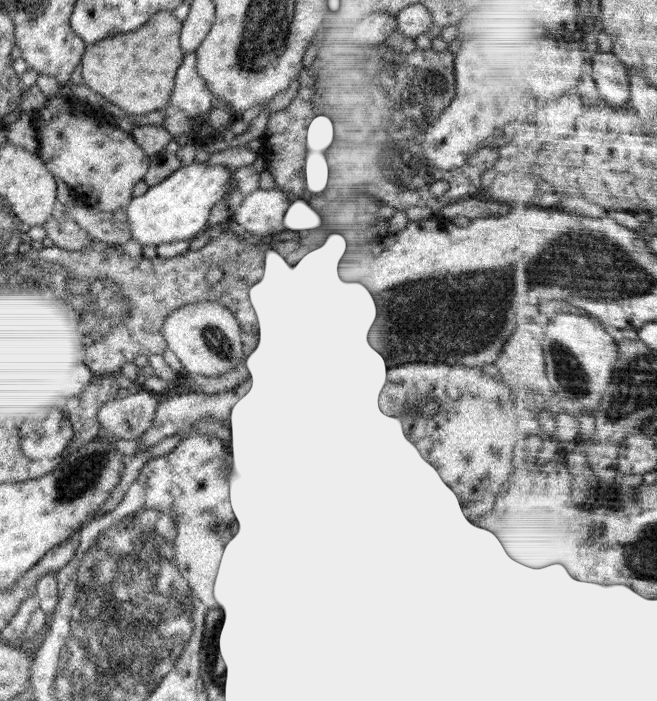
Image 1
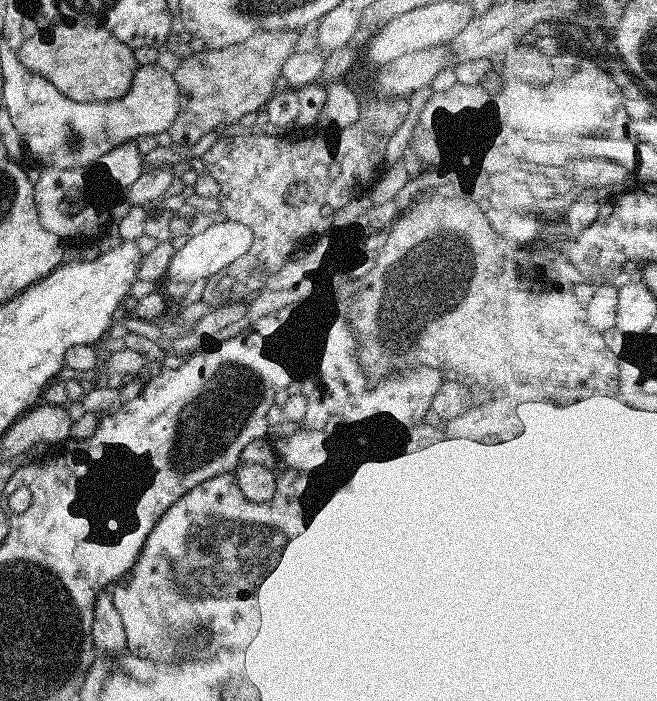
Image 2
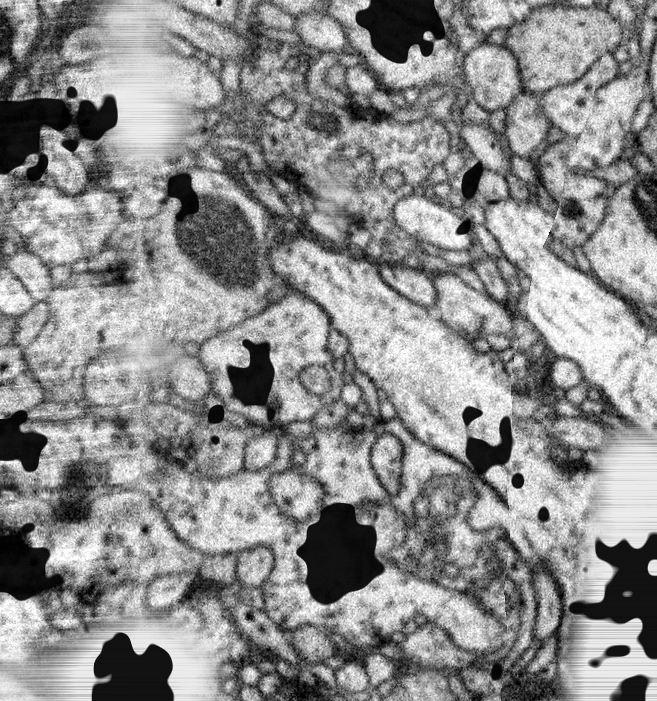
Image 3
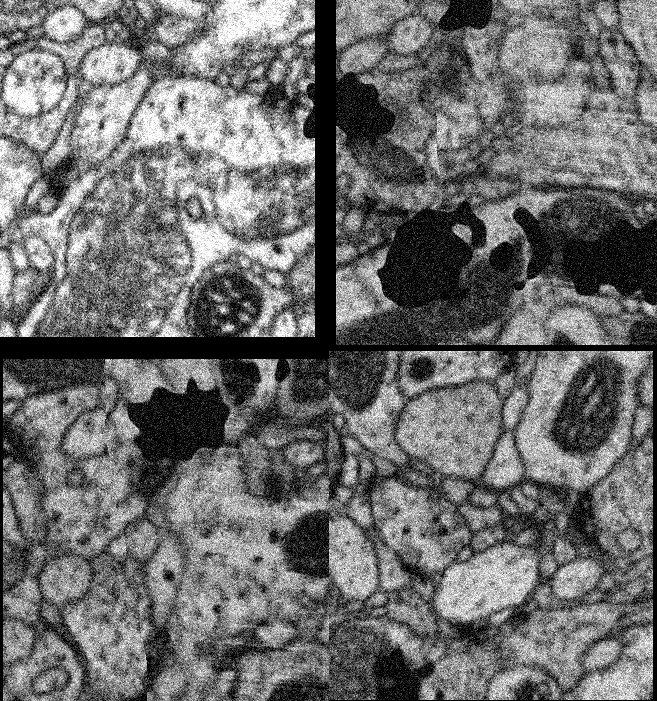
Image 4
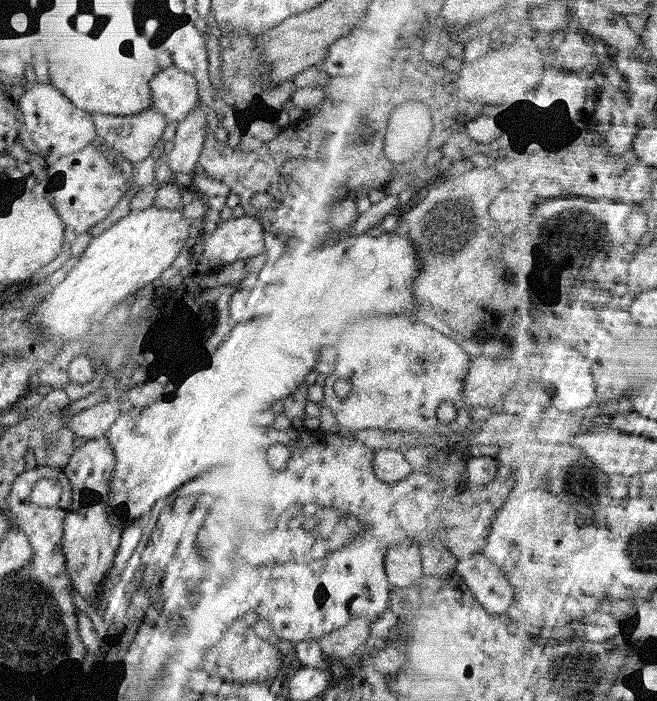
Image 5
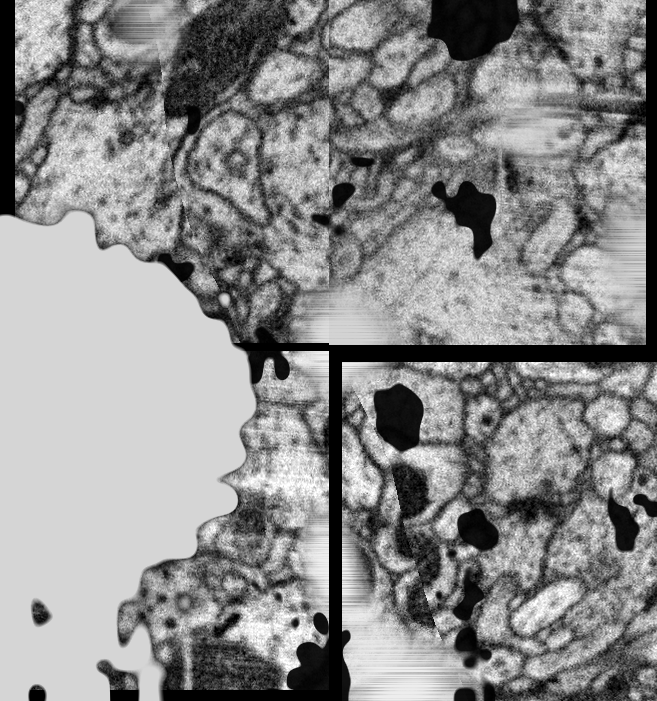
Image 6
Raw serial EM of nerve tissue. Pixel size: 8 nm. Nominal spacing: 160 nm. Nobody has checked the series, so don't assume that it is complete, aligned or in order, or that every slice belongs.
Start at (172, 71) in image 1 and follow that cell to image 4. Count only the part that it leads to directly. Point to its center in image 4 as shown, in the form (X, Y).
(455, 429)

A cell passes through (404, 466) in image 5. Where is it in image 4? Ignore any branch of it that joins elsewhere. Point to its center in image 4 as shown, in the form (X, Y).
(25, 486)

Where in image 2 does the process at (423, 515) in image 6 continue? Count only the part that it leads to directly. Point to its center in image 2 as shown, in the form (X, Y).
(57, 132)

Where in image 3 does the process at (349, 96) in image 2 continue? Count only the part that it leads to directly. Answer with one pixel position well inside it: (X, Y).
(315, 82)

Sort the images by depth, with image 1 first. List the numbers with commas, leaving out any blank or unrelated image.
1, 4, 5, 3, 2, 6

